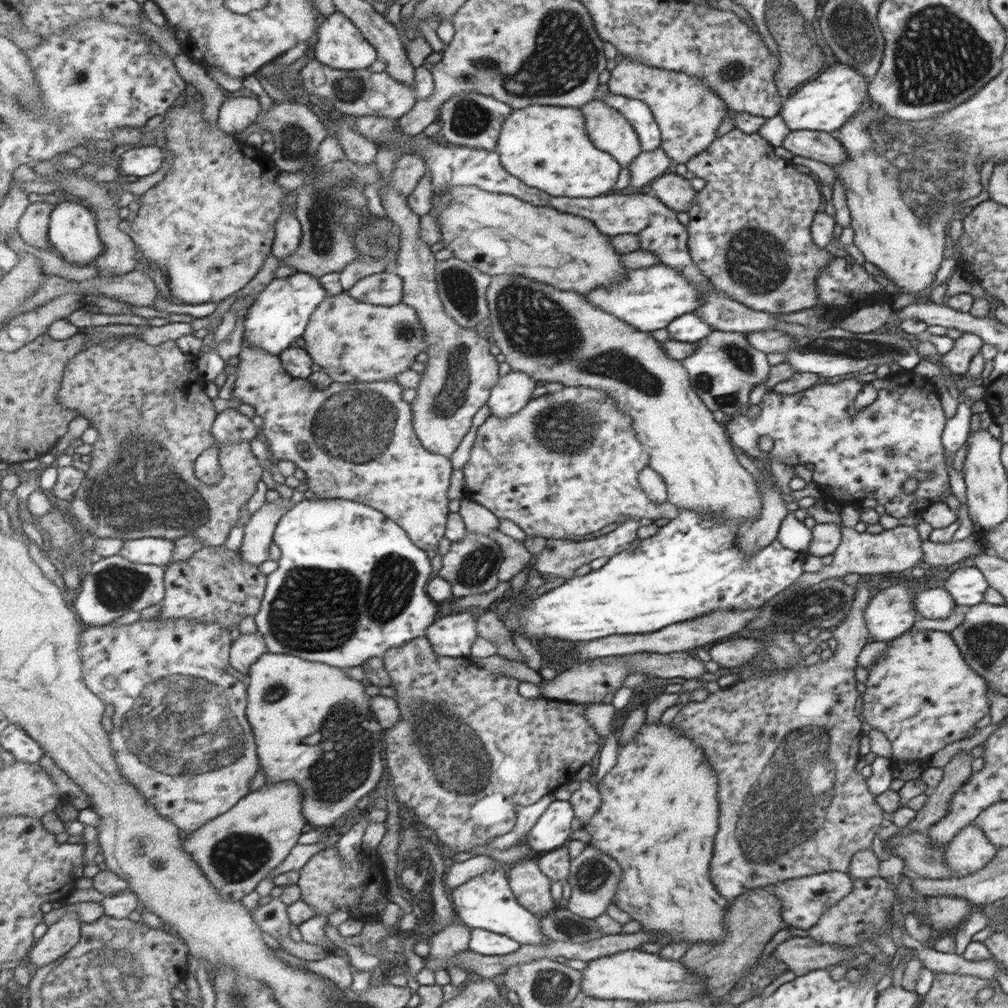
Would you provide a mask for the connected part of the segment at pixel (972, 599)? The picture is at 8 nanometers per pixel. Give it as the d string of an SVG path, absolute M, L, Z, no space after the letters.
M975 567L955 569L948 578L941 582L943 587L954 600L954 604L973 606L983 600L988 584L984 576Z

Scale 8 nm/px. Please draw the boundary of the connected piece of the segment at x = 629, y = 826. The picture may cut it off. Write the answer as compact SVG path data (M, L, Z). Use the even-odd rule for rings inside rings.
M659 721L653 722L653 724L644 723L637 730L637 734L625 746L618 748L615 762L610 771L592 788L596 788L599 791L600 806L597 811L593 812L591 821L585 827L588 834L591 835L591 841L588 845L597 847L607 856L616 860L621 869L616 893L610 900L610 903L617 905L622 911L628 912L631 920L637 920L643 926L639 931L653 934L653 939L650 938L649 942L659 946L667 946L671 942L681 942L681 944L685 942L688 947L691 944L717 944L717 942L721 942L726 935L726 932L724 932L726 925L722 920L731 903L726 902L722 895L714 889L713 877L707 870L709 860L711 860L711 850L713 850L713 836L717 832L717 778L715 778L715 771L707 762L704 752L701 752L701 748L686 736L679 736L669 726L669 723L661 724Z

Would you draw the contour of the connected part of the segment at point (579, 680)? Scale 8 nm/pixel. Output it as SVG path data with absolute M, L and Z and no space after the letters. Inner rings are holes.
M621 655L620 658L609 658L607 666L581 662L565 672L559 671L553 680L542 681L538 688L540 696L545 700L564 701L565 703L577 703L579 705L601 703L607 693L611 693L622 686L625 674L629 675L629 664L625 663L625 658Z

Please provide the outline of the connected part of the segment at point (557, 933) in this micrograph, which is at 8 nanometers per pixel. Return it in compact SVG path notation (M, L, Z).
M559 907L542 916L542 929L550 941L584 944L602 936L595 919L585 918Z

